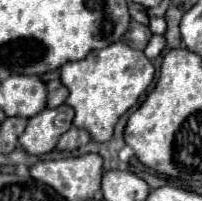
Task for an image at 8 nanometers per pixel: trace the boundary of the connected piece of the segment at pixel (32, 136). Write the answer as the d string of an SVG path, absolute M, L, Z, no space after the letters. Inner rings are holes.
M60 105L56 109L44 109L28 119L26 131L18 137L18 145L28 155L42 155L56 147L62 133L72 127L74 109Z

